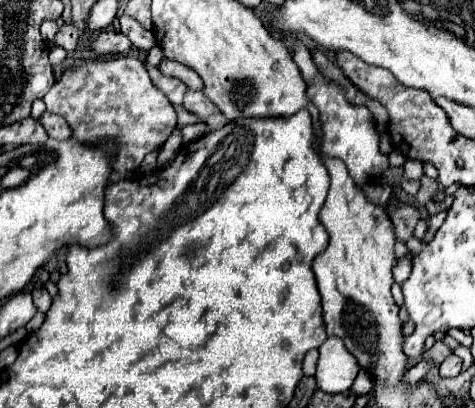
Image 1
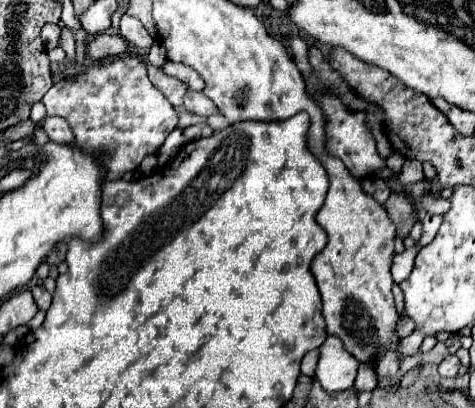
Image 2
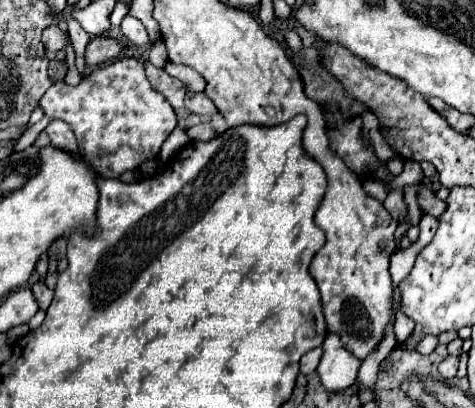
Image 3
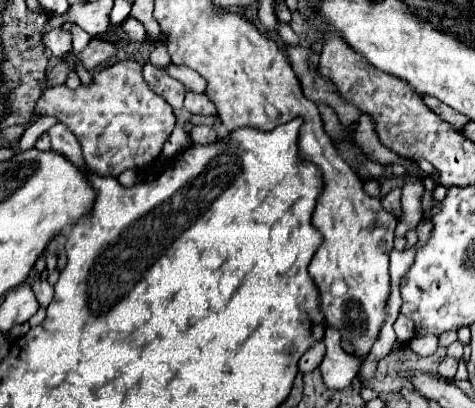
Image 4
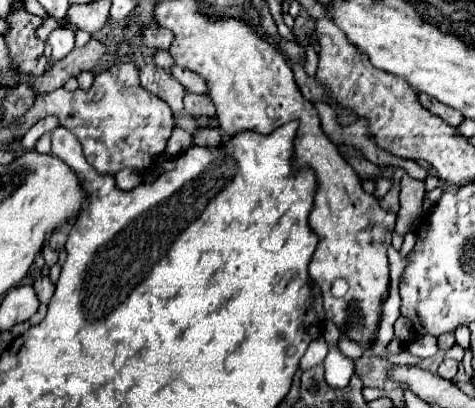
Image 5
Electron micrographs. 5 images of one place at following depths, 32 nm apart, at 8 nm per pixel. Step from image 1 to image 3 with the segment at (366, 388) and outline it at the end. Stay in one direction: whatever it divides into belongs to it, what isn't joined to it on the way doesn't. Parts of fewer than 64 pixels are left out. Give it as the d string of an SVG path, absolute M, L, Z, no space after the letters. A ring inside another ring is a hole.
M388 328L388 338L382 340L382 344L378 346L376 352L372 352L372 356L368 356L360 370L358 370L358 378L356 378L356 384L358 388L372 388L376 384L376 378L378 378L378 366L382 362L384 356L388 356L390 348L394 348L394 330Z

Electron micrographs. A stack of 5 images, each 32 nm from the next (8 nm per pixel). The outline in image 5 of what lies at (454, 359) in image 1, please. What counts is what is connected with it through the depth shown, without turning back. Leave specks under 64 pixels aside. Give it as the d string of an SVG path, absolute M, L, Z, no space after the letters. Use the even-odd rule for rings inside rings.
M444 360L440 366L438 366L438 374L442 376L442 378L446 378L446 380L452 380L454 376L456 376L456 372L458 372L458 362L456 360Z

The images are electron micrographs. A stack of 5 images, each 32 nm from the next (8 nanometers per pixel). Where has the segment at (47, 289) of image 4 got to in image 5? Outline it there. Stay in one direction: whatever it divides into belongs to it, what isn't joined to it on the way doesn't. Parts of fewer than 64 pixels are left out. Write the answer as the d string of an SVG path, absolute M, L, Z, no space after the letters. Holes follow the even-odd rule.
M46 276L46 278L38 278L38 280L34 282L34 290L36 290L38 300L40 300L42 304L48 304L50 298L52 298L52 294L54 294L54 284L48 280L48 276Z

